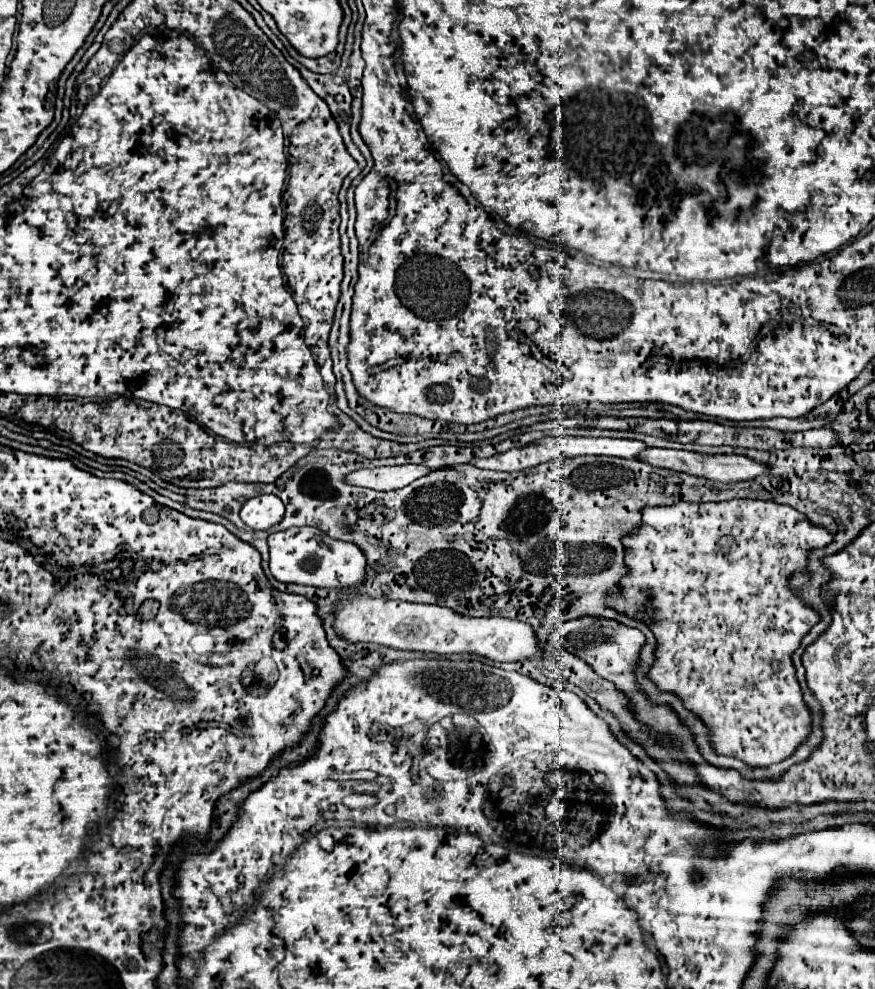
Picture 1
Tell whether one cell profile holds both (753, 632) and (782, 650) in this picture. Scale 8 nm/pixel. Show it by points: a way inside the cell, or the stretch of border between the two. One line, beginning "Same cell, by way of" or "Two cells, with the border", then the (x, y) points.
Same cell, by way of (767, 644)

